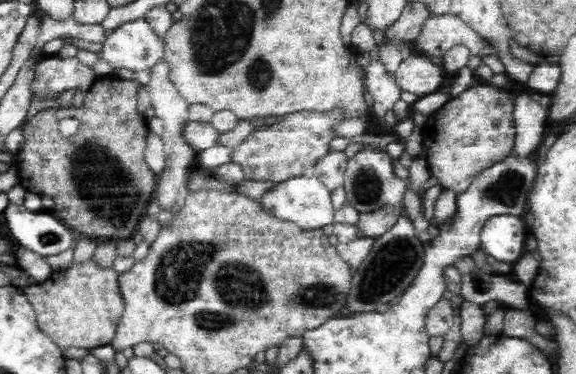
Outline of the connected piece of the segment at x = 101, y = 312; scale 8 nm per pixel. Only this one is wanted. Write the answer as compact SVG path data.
M92 256L82 263L72 261L65 269L50 273L44 282L20 289L32 304L38 327L62 350L70 346L91 350L114 341L117 325L125 308L120 275L112 265L100 265Z

